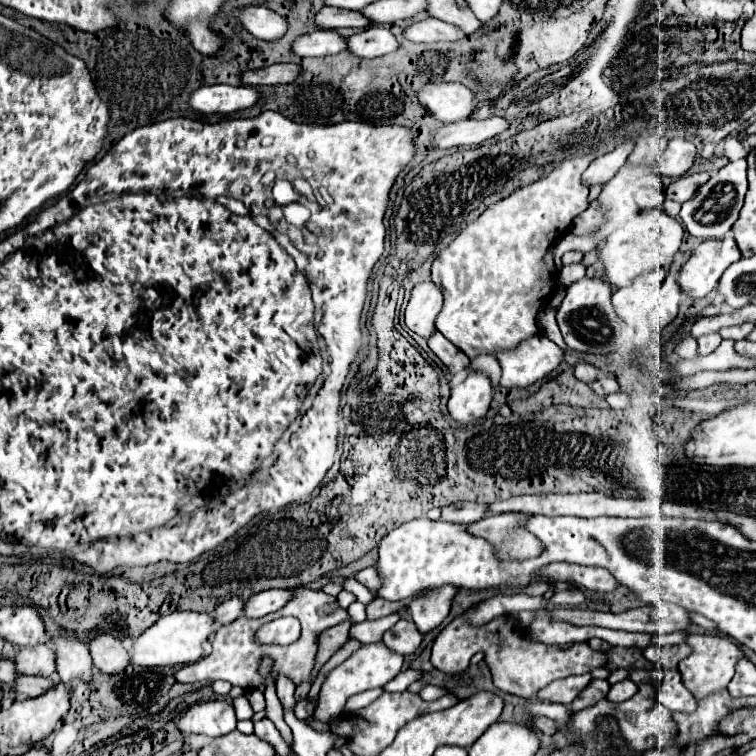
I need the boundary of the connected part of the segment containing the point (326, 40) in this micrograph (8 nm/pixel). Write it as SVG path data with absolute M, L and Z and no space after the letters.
M316 30L312 34L298 36L292 44L292 54L300 58L314 58L314 56L328 56L346 50L346 42L334 30Z

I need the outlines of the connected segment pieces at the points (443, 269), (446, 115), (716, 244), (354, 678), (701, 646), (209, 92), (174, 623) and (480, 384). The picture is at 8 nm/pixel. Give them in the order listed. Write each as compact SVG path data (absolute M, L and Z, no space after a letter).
M600 152L570 156L548 176L528 186L520 186L508 198L490 204L434 258L432 282L440 286L444 294L444 306L436 316L436 328L470 360L480 354L494 354L500 348L514 348L518 342L538 334L536 314L544 302L550 300L554 286L552 276L546 276L540 268L540 258L558 236L568 232L572 220L588 208L588 186L582 184L582 174L598 156Z
M428 82L416 94L418 102L440 122L464 120L474 110L474 94L458 82Z
M734 238L706 240L698 244L678 276L682 292L690 294L692 298L704 298L716 286L724 270L738 260L740 250Z
M384 642L362 644L362 648L358 648L348 660L344 660L340 666L336 666L334 670L330 670L324 676L324 682L320 688L320 700L318 700L318 708L316 708L314 716L322 722L330 722L332 718L338 718L350 696L354 696L358 692L366 692L370 688L384 686L388 680L392 680L400 672L402 662L404 662L404 656L392 652Z
M688 634L686 644L692 648L692 654L678 664L678 670L686 678L686 688L694 694L694 698L698 700L714 690L727 688L735 674L737 661L744 657L741 649L728 638L706 636L706 634Z
M202 86L190 94L190 108L202 114L230 114L250 108L256 100L258 92L252 86Z
M172 612L162 616L156 624L146 628L140 636L134 638L134 646L130 652L130 662L134 666L174 666L174 664L192 664L202 658L202 644L212 634L212 616L198 612Z
M468 368L466 380L452 388L448 412L460 424L474 424L488 412L490 400L492 400L490 378L480 370Z

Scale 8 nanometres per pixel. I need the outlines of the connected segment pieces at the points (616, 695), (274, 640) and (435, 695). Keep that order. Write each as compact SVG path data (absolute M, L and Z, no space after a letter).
M622 680L622 682L618 682L618 684L614 684L612 688L610 688L610 692L608 692L608 700L610 702L618 702L618 700L628 700L628 698L632 698L634 694L636 694L636 684L634 682L630 682L630 680Z
M278 618L264 624L256 638L262 644L292 644L300 638L300 622L296 618Z
M426 685L419 692L419 695L424 701L433 701L445 695L446 693L446 688L437 687L434 685Z

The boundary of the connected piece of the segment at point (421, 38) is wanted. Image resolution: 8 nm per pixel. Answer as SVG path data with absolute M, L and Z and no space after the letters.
M424 18L406 26L402 30L402 36L410 42L440 42L440 40L452 42L452 40L464 38L464 34L458 28L438 22L436 18Z

